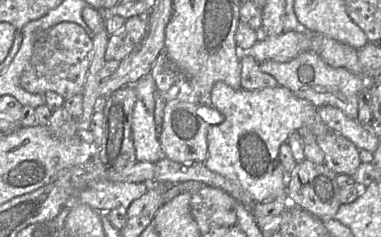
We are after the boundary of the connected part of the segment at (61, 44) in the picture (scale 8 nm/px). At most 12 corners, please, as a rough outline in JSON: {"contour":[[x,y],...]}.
{"contour":[[76,23],[38,34],[20,86],[82,94],[92,38]]}

